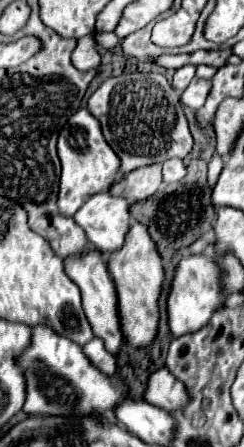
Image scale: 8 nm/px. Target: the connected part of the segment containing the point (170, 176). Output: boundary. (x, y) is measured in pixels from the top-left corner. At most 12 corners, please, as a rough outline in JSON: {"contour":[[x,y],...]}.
{"contour":[[182,159],[164,161],[164,183],[180,181],[186,175]]}

